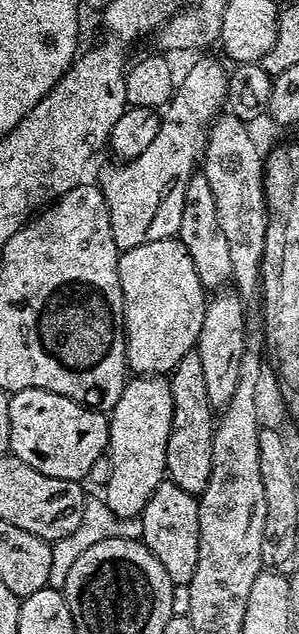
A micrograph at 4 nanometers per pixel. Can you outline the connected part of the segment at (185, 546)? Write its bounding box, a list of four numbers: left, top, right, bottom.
[141,481,199,585]

